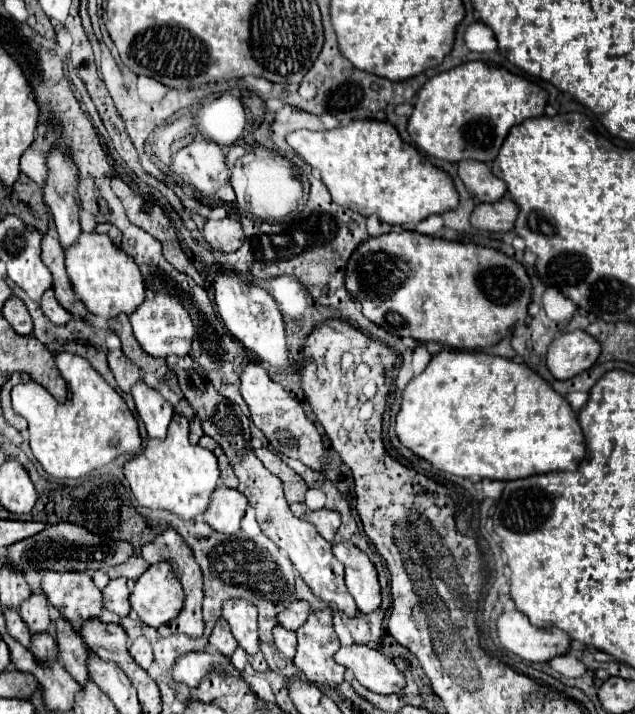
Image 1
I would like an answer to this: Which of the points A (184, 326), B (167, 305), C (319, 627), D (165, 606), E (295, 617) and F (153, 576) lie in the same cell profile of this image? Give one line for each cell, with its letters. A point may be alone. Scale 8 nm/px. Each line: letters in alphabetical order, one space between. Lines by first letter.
A B
C
D F
E

